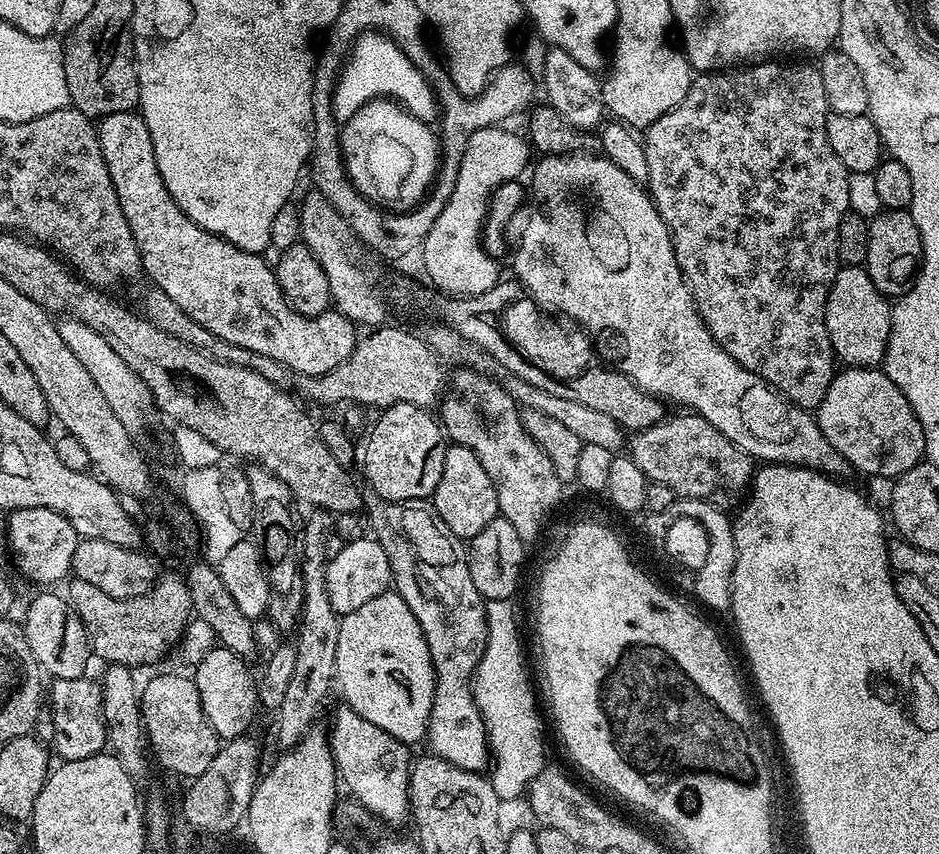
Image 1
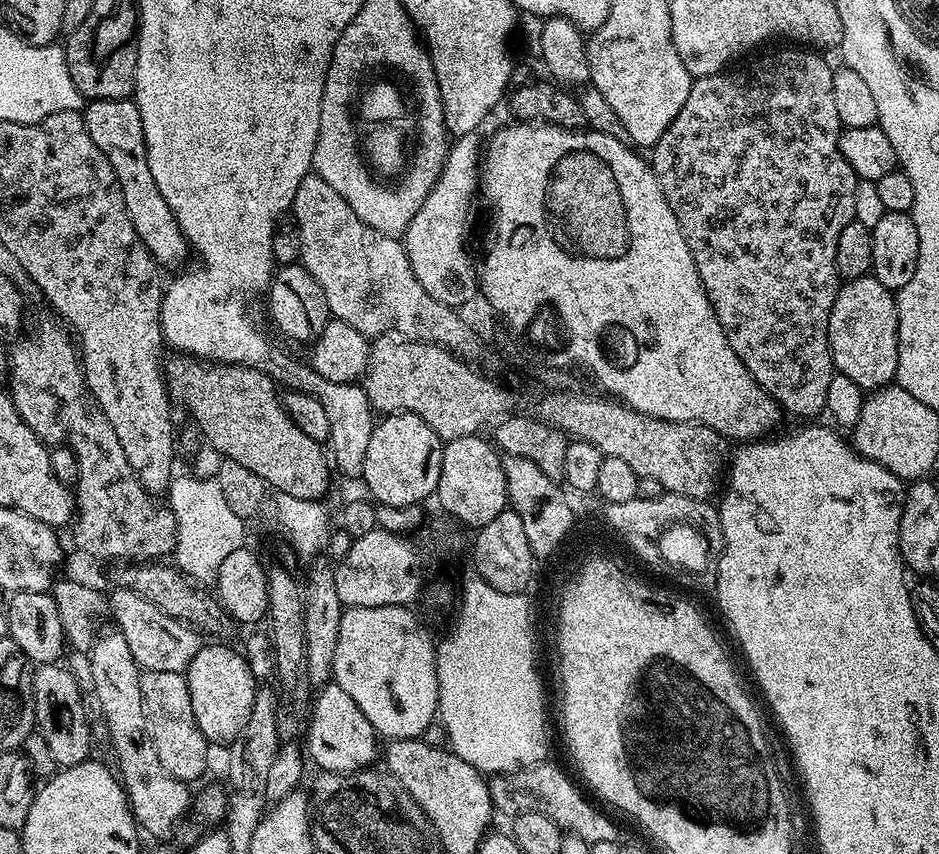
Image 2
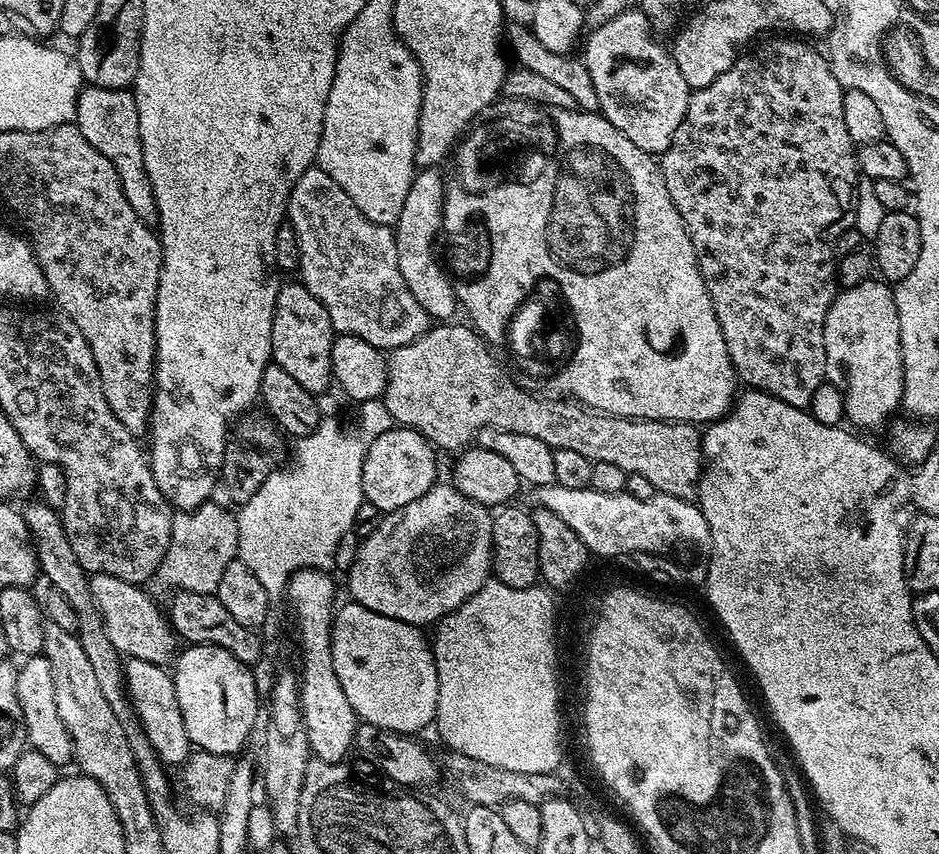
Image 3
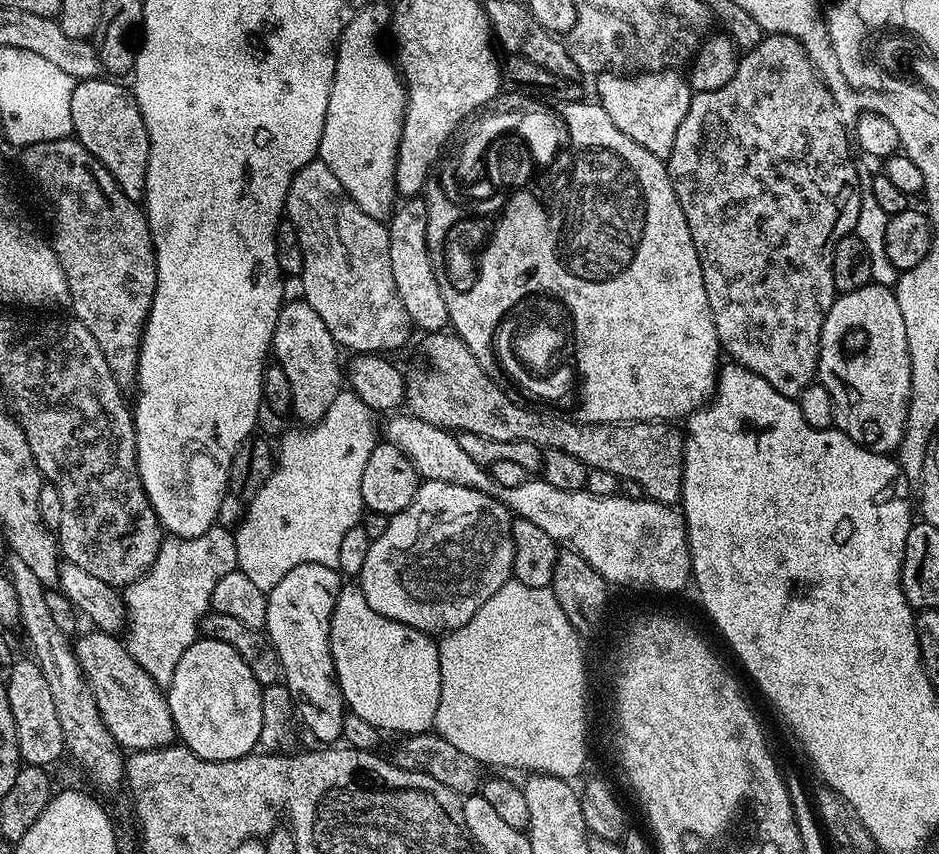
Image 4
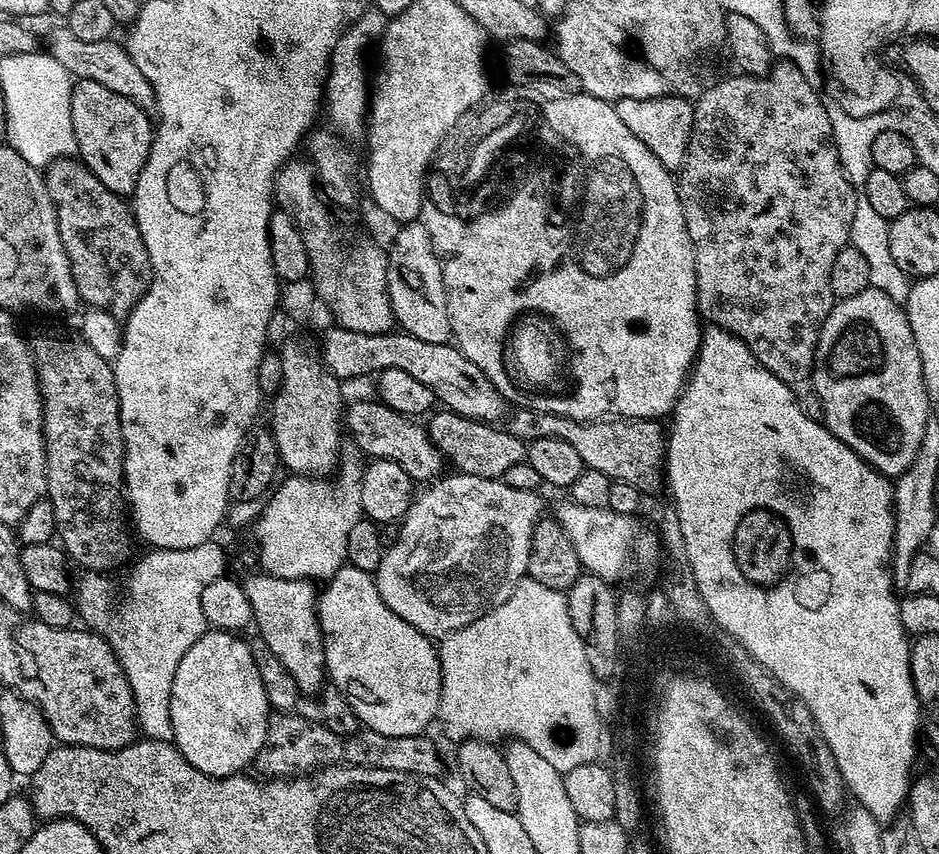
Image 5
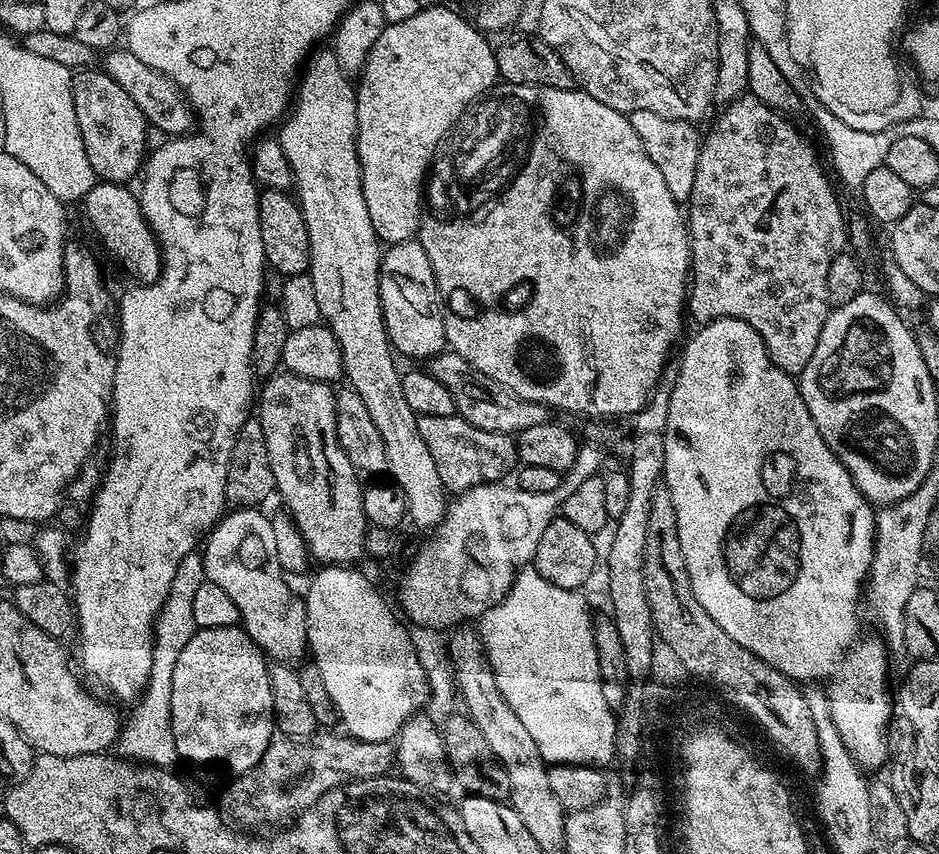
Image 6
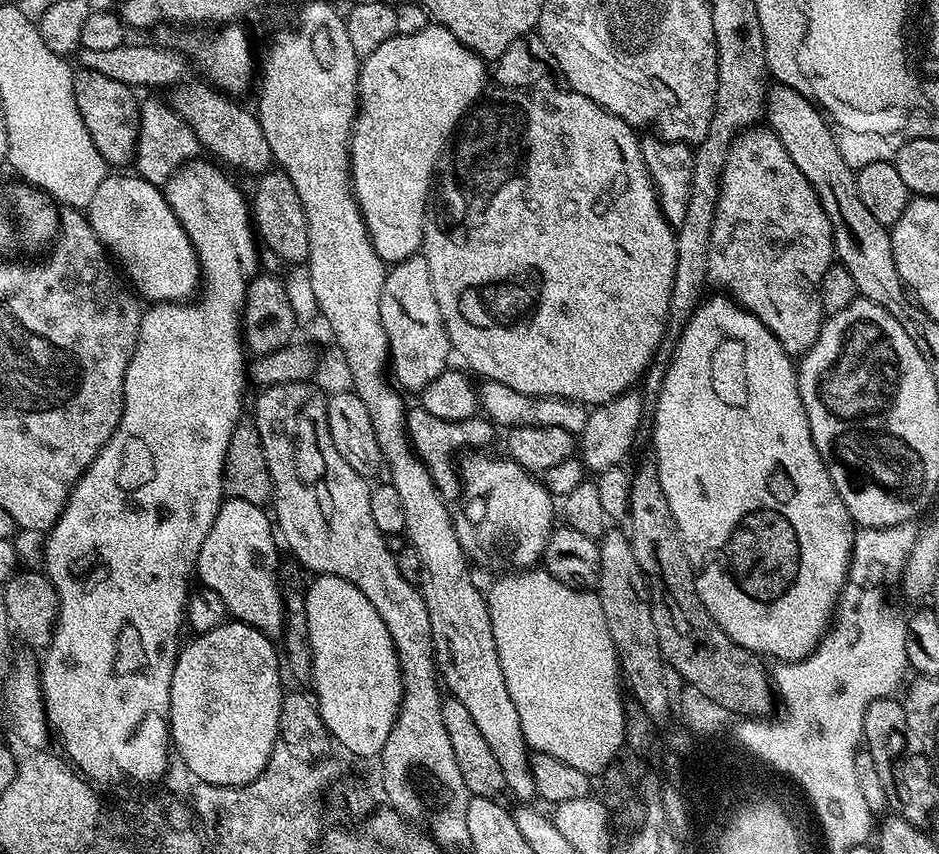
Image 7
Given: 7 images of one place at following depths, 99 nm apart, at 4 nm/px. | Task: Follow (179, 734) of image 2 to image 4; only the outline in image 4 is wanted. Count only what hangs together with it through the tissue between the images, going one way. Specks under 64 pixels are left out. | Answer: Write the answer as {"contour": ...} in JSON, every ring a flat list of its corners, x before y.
{"contour":[[91,631,80,641,77,639,74,647,106,730,110,730,121,749,128,752,145,748,167,748,177,735,167,695,161,685,131,657,123,639,111,632]]}

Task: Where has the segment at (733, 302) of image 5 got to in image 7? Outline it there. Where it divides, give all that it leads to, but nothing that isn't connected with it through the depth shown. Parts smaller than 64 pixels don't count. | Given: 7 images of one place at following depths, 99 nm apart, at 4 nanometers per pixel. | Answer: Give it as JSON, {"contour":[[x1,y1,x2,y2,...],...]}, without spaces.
{"contour":[[753,126,745,131,741,131,732,142,728,156,725,158,724,168,720,174,716,216,713,218,713,228,710,230,707,283,712,288,713,286,716,287,713,289,727,294,750,314,754,314,758,318,758,322,762,322,762,326,766,326,766,330,770,330,770,334,774,334,774,338,778,338,778,342,788,351,789,356,800,358,803,357,805,352,810,350,810,346,814,346,814,342,818,342,820,328,826,319,826,313,820,301,820,283,826,274,826,270,833,262,834,245,832,242,832,227,828,221,828,215,826,210,822,210,818,194,810,186,810,182,806,182,802,170,798,170,798,166,794,166,794,158,790,158,790,154,786,154,782,142,772,133,771,128,767,126]]}

